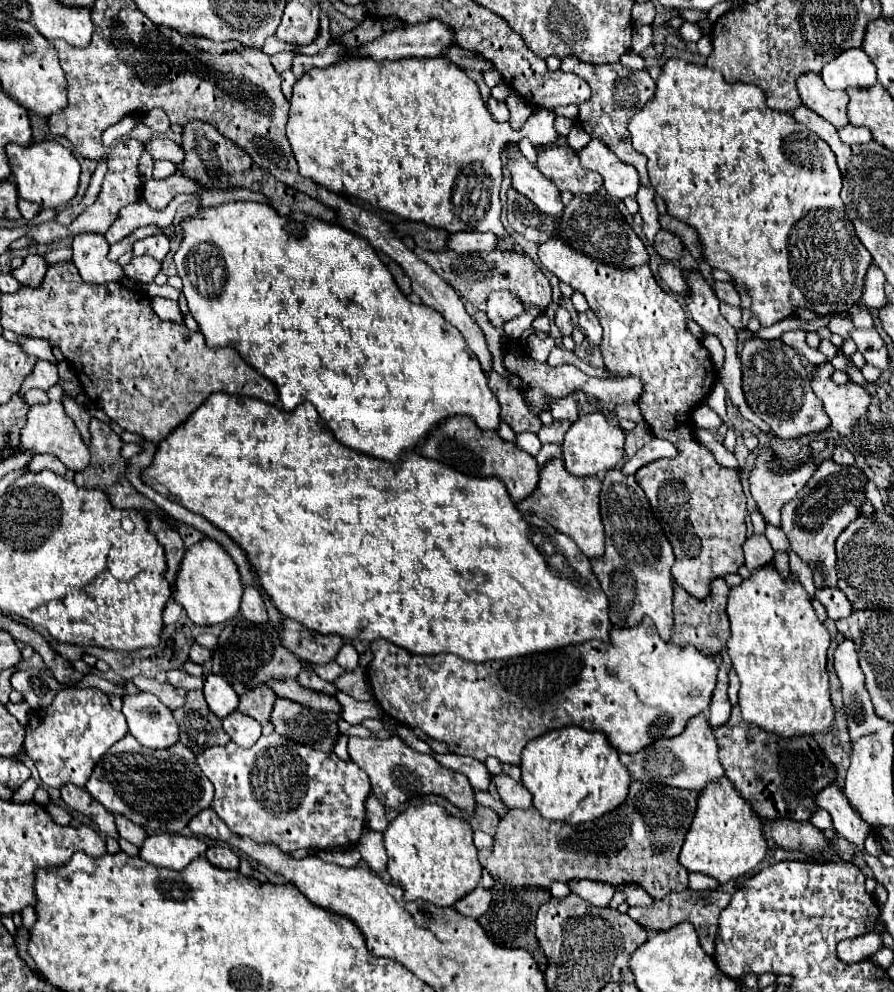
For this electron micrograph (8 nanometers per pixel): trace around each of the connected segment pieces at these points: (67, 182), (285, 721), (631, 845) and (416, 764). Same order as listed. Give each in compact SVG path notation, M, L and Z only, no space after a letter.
M32 142L30 146L8 144L6 154L8 154L8 162L12 168L12 176L16 180L20 198L38 204L40 208L54 208L54 210L74 200L76 188L78 188L80 164L72 154L72 150L64 148L58 142Z
M276 698L270 722L278 734L316 750L330 752L338 736L336 724L332 724L326 714L314 712L286 698Z
M632 782L628 798L616 810L580 826L546 820L534 808L508 810L498 824L494 846L480 850L478 858L494 878L510 888L548 888L552 880L590 878L612 886L634 882L660 900L668 892L688 888L688 870L678 866L678 854L694 818L696 800L694 790Z
M385 721L384 728L390 733L390 738L394 736L394 740L350 738L350 742L348 742L350 758L362 770L366 770L366 774L370 776L370 782L372 782L372 792L384 806L396 808L398 804L406 802L412 796L438 794L438 796L448 798L452 804L460 806L468 814L472 812L472 808L474 808L474 794L472 794L472 786L470 786L466 776L462 776L458 772L452 772L452 770L440 766L432 756L420 754L420 752L412 750L410 746L406 746L400 738L396 738L396 727L390 721Z

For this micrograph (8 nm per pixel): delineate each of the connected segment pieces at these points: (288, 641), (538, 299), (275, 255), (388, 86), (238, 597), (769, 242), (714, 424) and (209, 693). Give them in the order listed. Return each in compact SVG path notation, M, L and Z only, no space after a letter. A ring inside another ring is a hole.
M290 618L284 622L280 638L298 660L306 660L310 664L326 664L334 660L342 646L342 638L338 638L338 634L318 634Z
M418 246L414 248L414 252L428 266L432 266L434 272L442 276L464 300L468 300L476 308L482 308L490 292L496 292L496 290L512 290L526 302L526 308L534 304L540 308L546 308L550 302L550 296L552 296L550 282L546 274L526 254L522 256L522 254L516 254L514 250L492 250L492 252L474 252L474 254L458 254L454 250L430 252Z
M236 200L236 202L224 202L220 206L212 206L212 208L200 208L194 216L184 218L180 222L180 228L182 228L182 242L174 254L174 264L176 264L178 276L184 282L182 292L188 300L190 314L200 324L200 332L206 338L206 346L208 348L230 346L238 354L242 354L242 358L254 370L258 370L262 376L266 376L270 382L276 384L284 410L292 410L294 406L306 400L312 402L320 418L328 424L332 434L338 438L338 442L342 442L344 446L350 446L360 454L382 458L382 460L398 460L400 454L406 448L416 446L430 432L430 428L434 428L438 422L454 414L472 416L478 422L478 426L482 426L484 430L498 428L500 404L488 388L488 378L482 372L476 354L466 346L462 334L452 324L448 324L440 312L430 310L430 306L426 304L412 304L400 292L392 274L382 264L376 250L370 246L366 238L308 214L280 216L272 206L250 202L250 200Z
M348 58L328 68L312 68L302 74L290 98L286 136L290 140L300 174L338 194L358 196L376 208L394 212L406 220L424 222L448 232L476 230L504 236L500 222L500 150L504 142L518 143L528 138L536 144L558 140L554 112L534 112L524 130L515 131L509 122L498 124L480 96L478 84L448 58L400 58L382 60Z
M204 538L202 542L196 542L190 546L182 558L180 574L174 586L174 598L184 606L190 620L200 626L212 626L220 622L232 620L242 602L242 580L236 562L230 558L230 554L222 548L220 542L212 538Z
M668 60L662 68L660 80L656 82L656 94L652 100L646 102L646 106L634 114L634 118L628 124L630 136L632 136L632 146L648 156L648 174L650 174L650 184L656 190L656 194L666 202L668 214L688 222L698 230L698 236L704 244L704 256L708 264L716 270L726 270L732 274L736 284L744 284L750 290L752 296L752 312L758 316L762 328L772 326L780 320L784 320L788 314L792 314L794 306L800 308L810 308L818 314L828 314L832 310L846 312L850 306L854 306L860 296L862 296L862 286L864 286L864 274L868 270L868 264L872 262L868 250L860 244L852 222L848 220L844 212L844 202L840 200L840 190L842 190L842 176L836 166L834 152L818 138L812 134L806 126L794 120L792 114L782 114L766 106L766 98L762 90L754 84L744 84L744 82L726 82L720 70L710 70L708 66L698 66L698 64L688 64L684 60ZM832 210L832 216L822 216L822 212Z
M698 404L692 410L692 422L696 428L706 428L706 430L716 430L722 424L720 416L714 410L710 410L706 404Z
M208 672L208 674L202 676L202 680L204 680L204 698L206 698L210 710L218 718L226 718L230 712L236 710L236 706L238 706L238 694L226 682L226 678Z

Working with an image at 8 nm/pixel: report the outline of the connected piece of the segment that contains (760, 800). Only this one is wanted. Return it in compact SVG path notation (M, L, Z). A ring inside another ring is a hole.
M738 704L732 708L728 722L712 726L712 732L718 742L718 758L726 776L752 806L758 806L764 822L810 822L812 814L818 810L816 794L830 786L838 776L834 764L824 756L814 736L802 734L784 740L746 722Z

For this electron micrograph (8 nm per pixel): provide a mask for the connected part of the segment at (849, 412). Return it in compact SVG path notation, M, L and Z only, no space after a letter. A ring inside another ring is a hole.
M832 364L818 366L812 378L812 390L822 400L832 428L842 436L850 436L854 422L868 412L870 394L856 382L846 382L840 386L834 384L830 380L832 372Z

